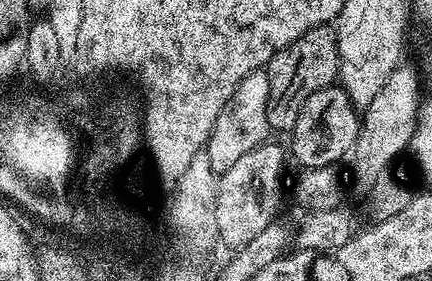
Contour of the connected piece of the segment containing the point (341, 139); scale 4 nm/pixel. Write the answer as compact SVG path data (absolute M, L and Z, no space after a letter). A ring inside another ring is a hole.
M335 84L312 92L298 107L296 122L288 131L288 150L293 161L295 158L299 167L308 170L341 163L350 153L350 143L356 140L359 121L359 113L351 106L350 98L342 91L341 85Z

